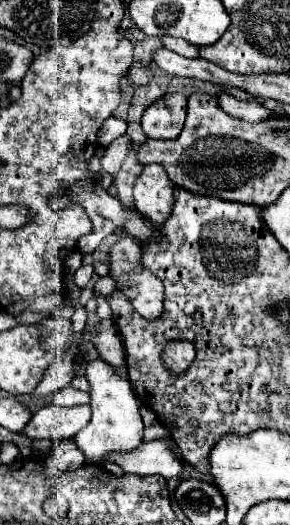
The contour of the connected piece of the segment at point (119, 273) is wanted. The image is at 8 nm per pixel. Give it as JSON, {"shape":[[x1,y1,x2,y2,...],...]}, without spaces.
{"shape":[[127,237,118,241,109,251,108,263,110,274,116,278,116,284,122,286,122,292,130,298,132,306,138,310,140,316,146,320,156,320,162,314,162,300,164,300,164,286,150,274,150,270,142,270,140,266,140,242]]}

